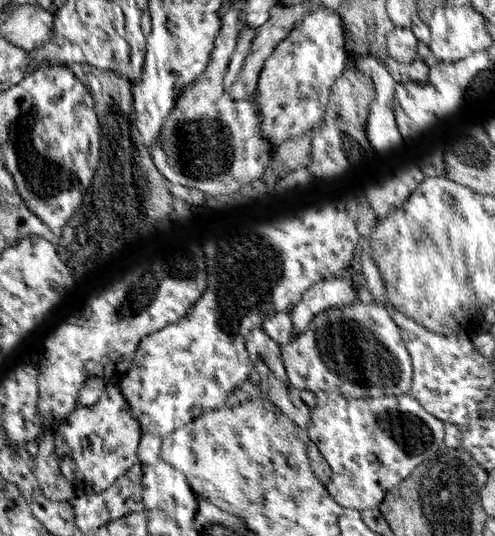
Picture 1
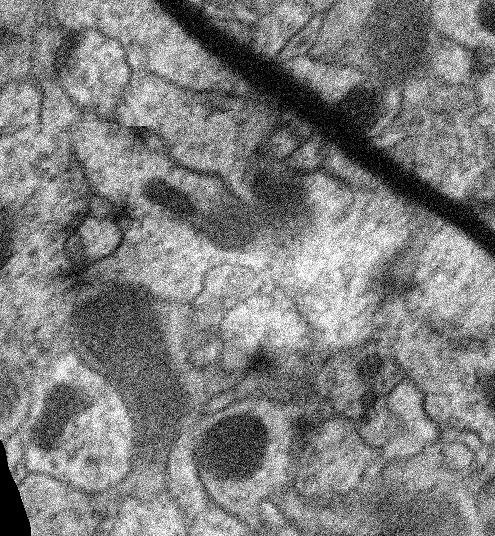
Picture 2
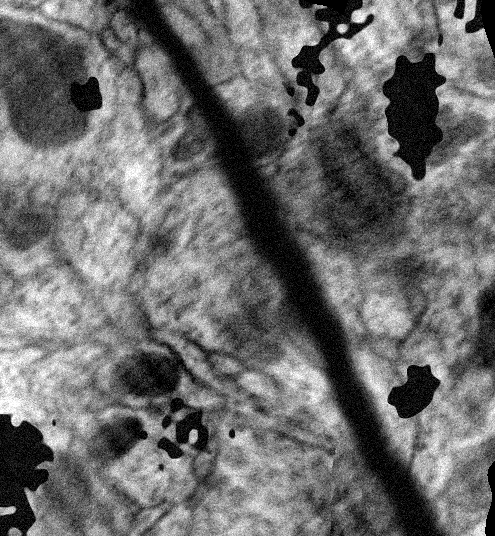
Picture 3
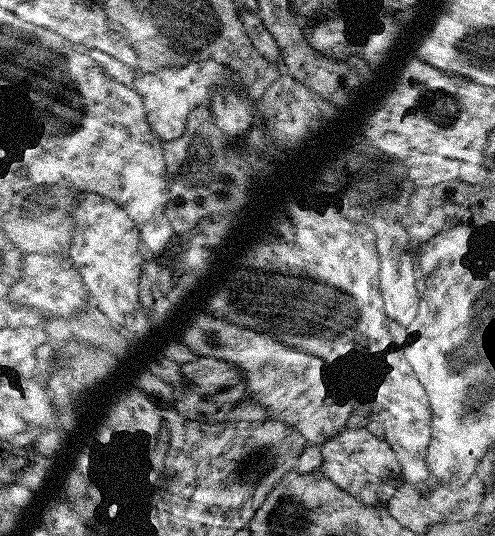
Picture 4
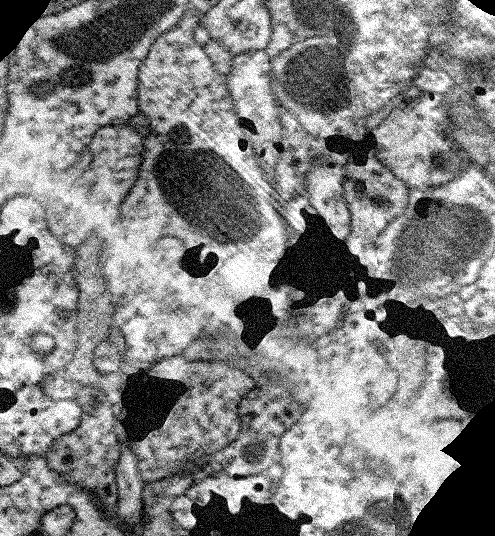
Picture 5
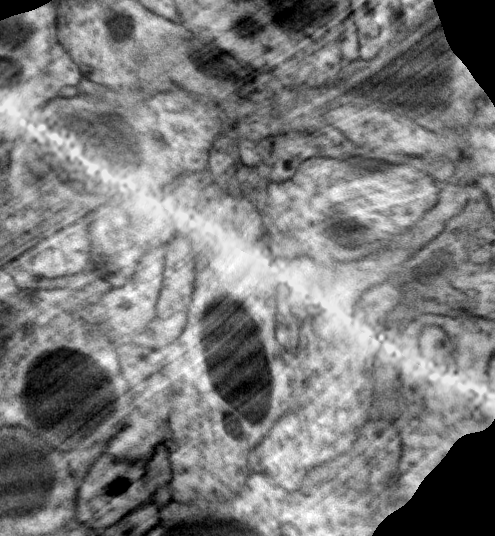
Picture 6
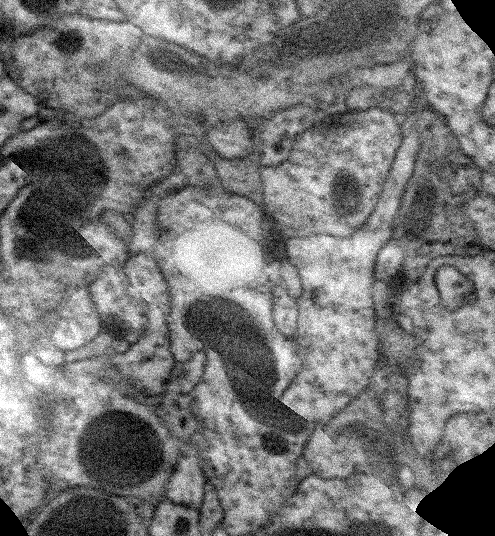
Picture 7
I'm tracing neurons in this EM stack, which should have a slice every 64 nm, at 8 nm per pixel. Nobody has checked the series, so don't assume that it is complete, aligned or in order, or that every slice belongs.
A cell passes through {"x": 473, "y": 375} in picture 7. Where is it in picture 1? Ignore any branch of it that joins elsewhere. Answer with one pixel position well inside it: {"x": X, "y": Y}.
{"x": 52, "y": 128}

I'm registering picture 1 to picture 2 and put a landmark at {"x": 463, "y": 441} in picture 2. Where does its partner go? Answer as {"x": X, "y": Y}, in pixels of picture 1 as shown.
{"x": 412, "y": 70}

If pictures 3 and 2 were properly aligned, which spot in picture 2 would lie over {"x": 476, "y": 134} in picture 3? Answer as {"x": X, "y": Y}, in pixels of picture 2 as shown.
{"x": 35, "y": 427}

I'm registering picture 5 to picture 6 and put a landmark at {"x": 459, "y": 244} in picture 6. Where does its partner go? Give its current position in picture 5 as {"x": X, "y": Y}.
{"x": 92, "y": 440}

